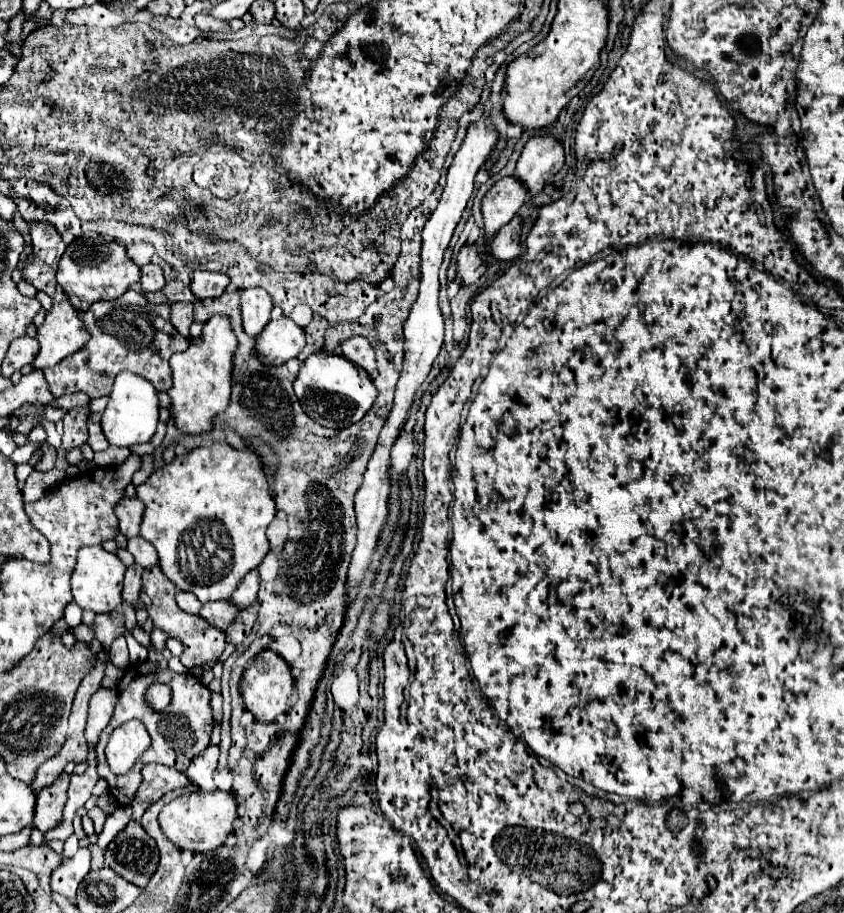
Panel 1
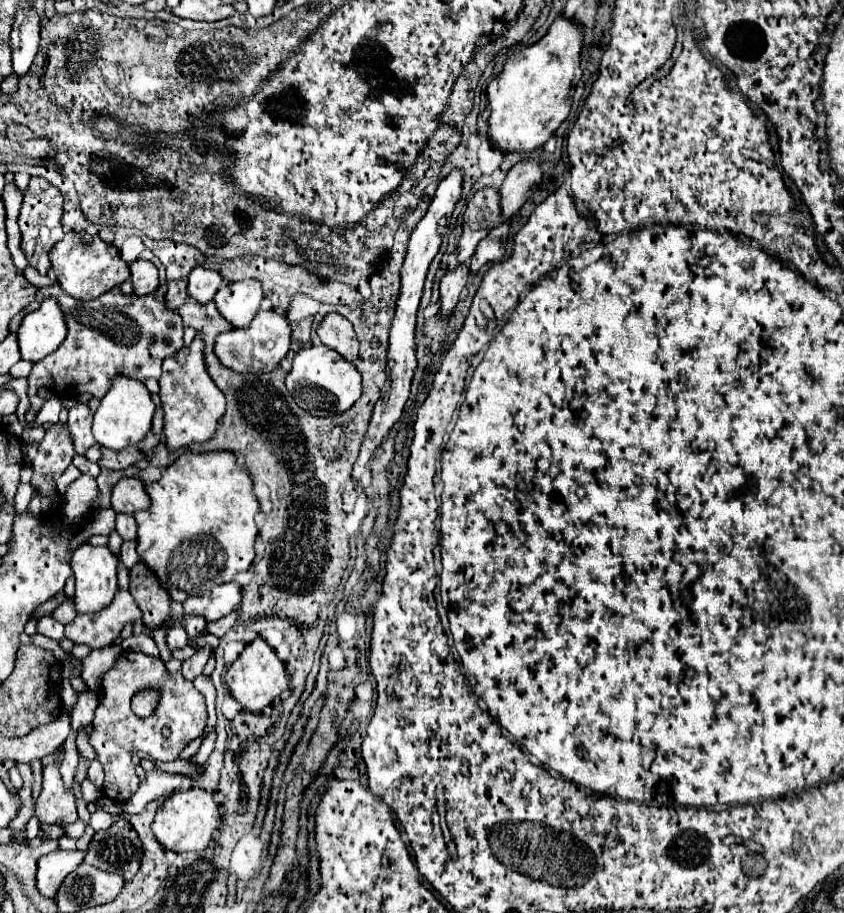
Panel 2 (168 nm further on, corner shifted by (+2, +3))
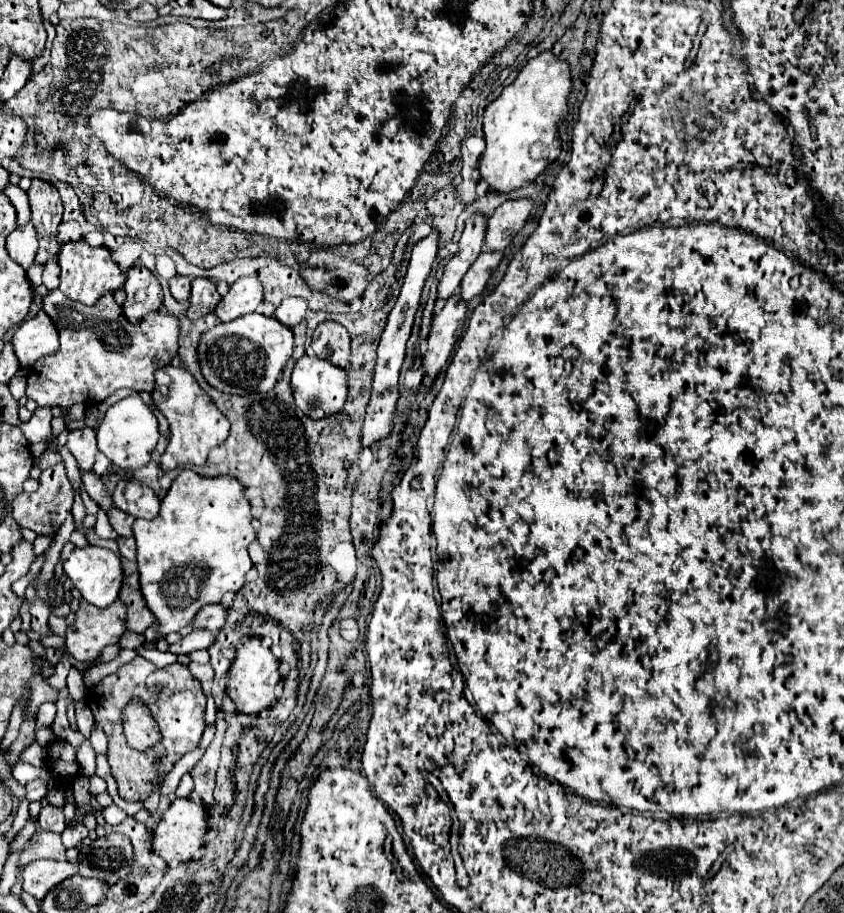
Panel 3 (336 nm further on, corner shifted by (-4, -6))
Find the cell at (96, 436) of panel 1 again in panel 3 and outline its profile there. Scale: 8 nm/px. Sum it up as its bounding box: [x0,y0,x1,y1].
[65,427,97,471]

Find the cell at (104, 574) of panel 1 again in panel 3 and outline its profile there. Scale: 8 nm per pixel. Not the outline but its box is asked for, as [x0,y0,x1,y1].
[63,545,123,607]

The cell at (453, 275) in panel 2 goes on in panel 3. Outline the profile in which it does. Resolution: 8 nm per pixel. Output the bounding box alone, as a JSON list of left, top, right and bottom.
[423,295,467,387]

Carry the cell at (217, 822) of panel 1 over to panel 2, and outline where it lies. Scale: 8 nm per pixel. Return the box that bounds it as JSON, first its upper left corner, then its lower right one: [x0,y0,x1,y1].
[151,788,221,852]

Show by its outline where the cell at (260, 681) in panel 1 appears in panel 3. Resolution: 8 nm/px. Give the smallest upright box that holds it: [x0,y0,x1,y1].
[227,637,281,715]

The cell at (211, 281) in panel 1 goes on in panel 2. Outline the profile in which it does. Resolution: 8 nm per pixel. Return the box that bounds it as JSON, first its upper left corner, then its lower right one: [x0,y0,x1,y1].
[187,266,223,304]

